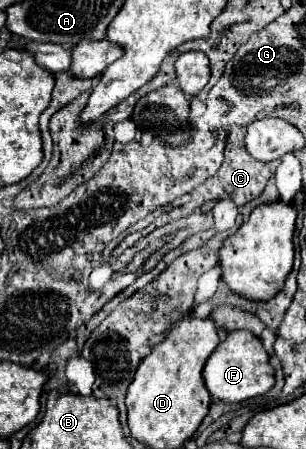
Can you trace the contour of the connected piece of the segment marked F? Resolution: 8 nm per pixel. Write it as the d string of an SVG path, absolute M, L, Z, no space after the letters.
M248 331L228 333L226 339L208 357L202 375L210 395L226 403L240 403L252 399L264 395L274 387L274 367L270 365L270 355L262 347L262 341L256 335L248 335Z

